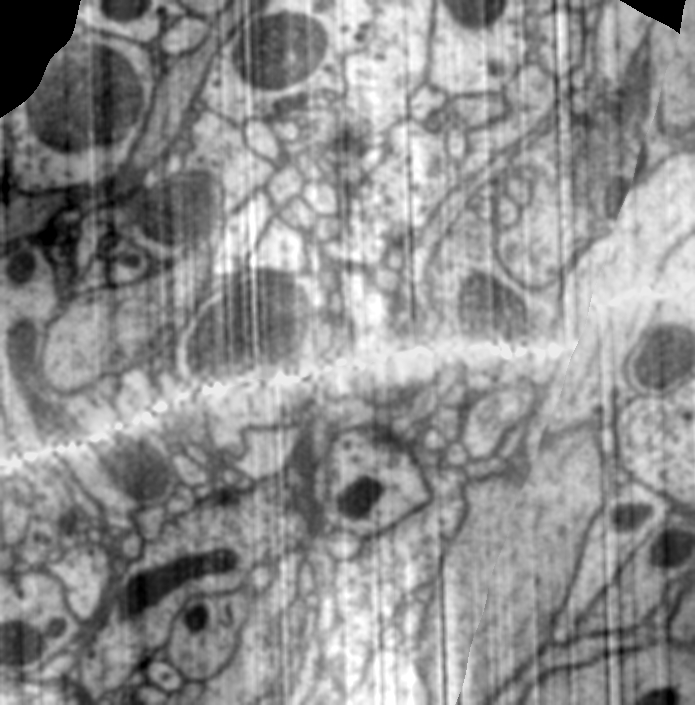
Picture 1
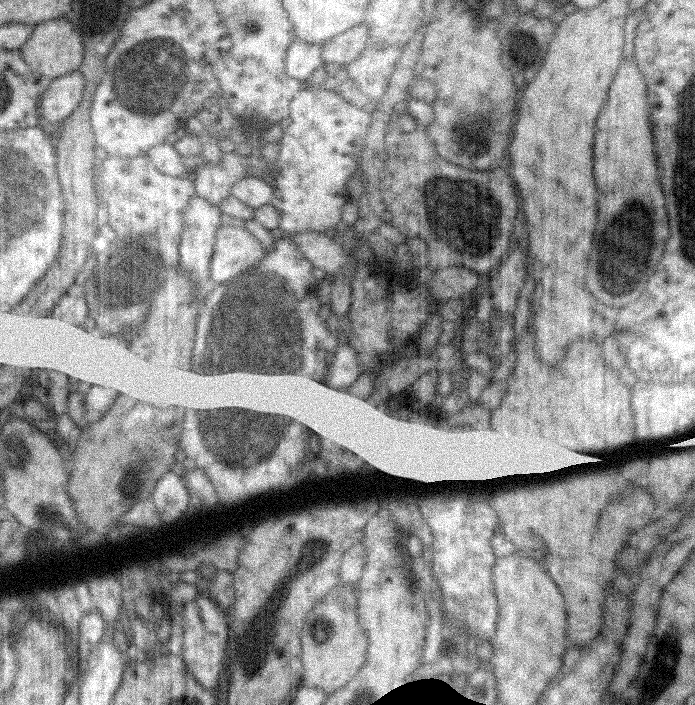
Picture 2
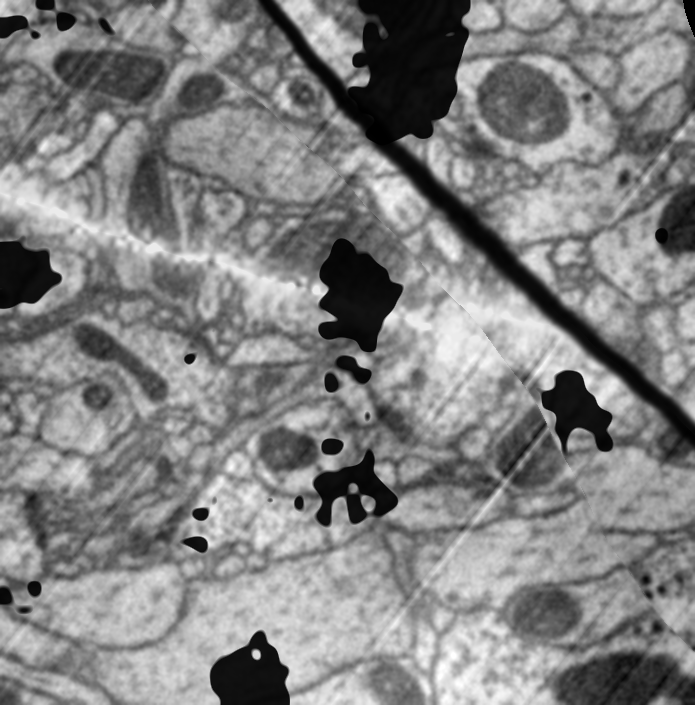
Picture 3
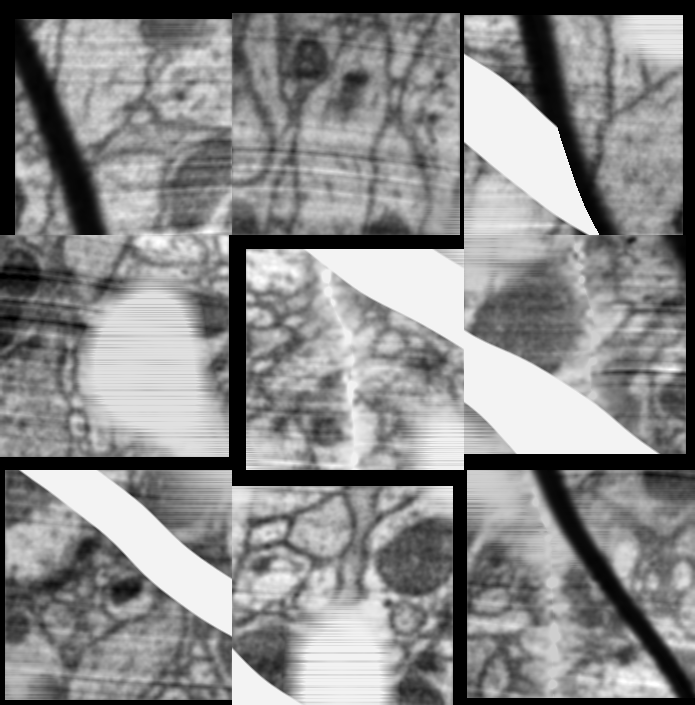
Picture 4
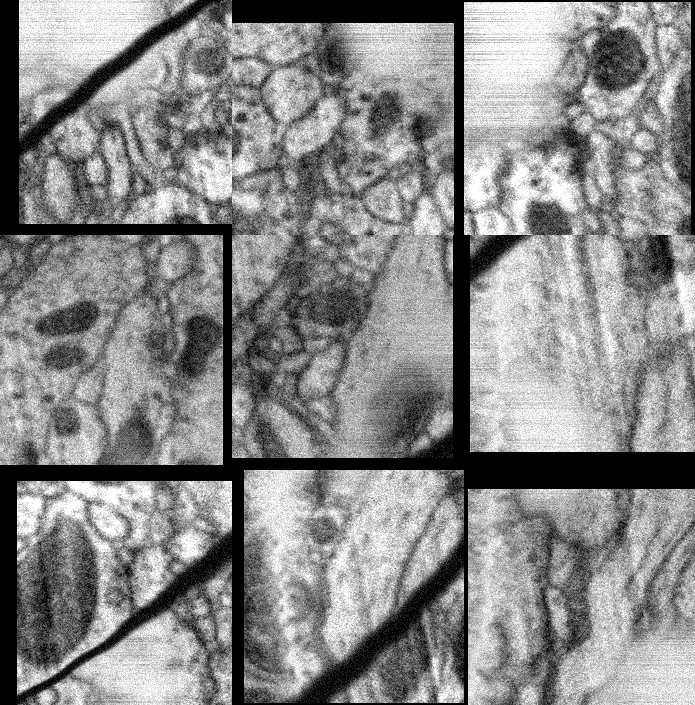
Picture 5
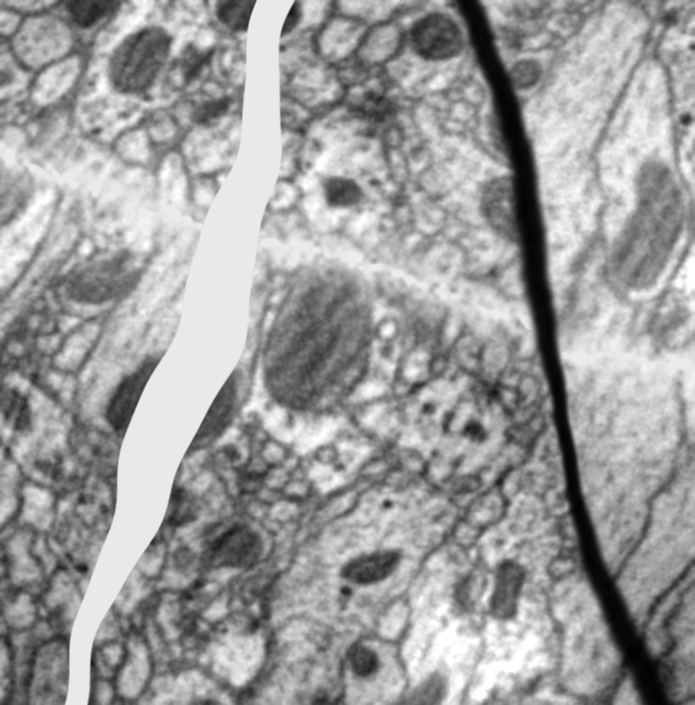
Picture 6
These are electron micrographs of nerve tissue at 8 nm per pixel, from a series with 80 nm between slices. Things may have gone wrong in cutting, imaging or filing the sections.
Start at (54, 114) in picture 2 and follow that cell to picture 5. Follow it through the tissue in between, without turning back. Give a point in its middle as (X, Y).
(304, 138)

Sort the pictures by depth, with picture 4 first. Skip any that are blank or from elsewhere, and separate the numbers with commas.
4, 3, 1, 2, 6, 5

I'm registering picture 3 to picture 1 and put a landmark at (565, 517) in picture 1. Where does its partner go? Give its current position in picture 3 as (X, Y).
(360, 641)

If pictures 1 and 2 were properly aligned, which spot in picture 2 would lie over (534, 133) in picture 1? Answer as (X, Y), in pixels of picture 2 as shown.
(418, 35)

